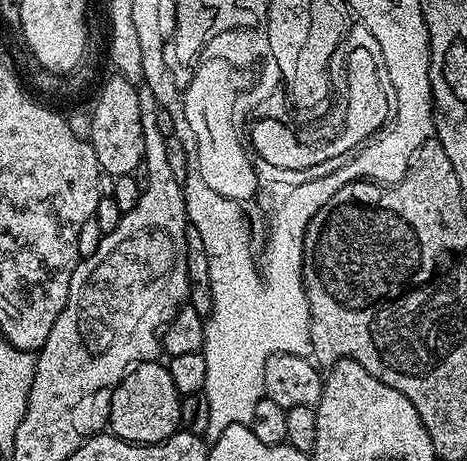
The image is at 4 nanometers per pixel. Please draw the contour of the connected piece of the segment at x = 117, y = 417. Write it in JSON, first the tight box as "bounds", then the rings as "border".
{"bounds":[109,363,181,444],"border":[[[165,363],[136,364],[114,387],[110,399],[109,431],[129,444],[159,444],[179,431],[181,405],[172,374]]]}

